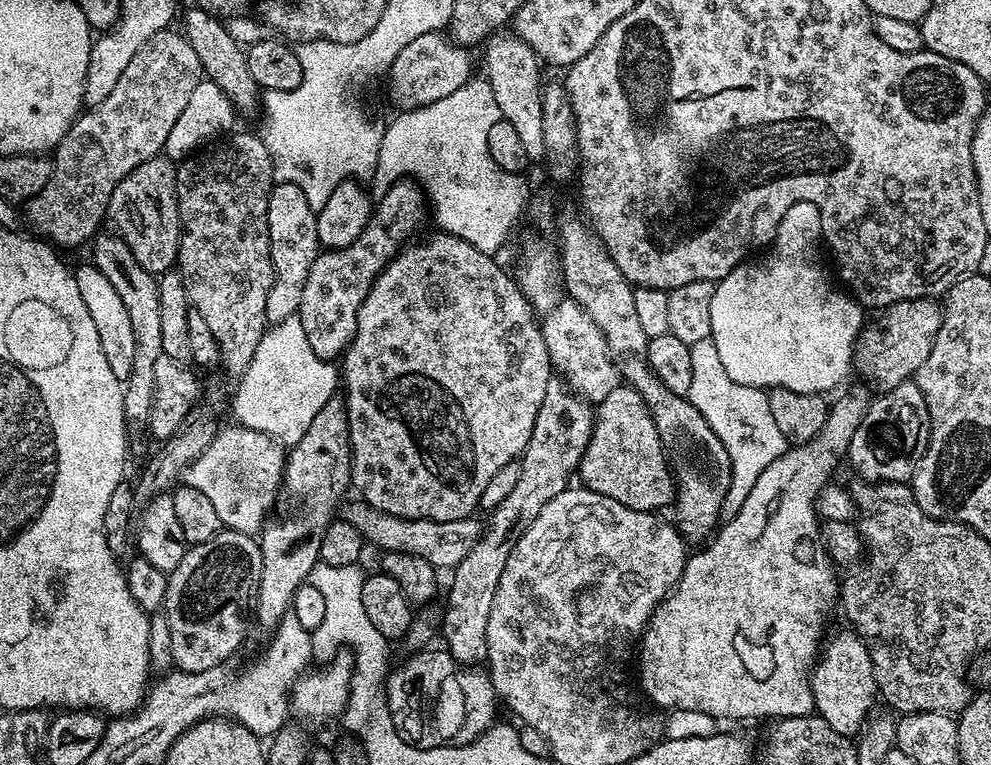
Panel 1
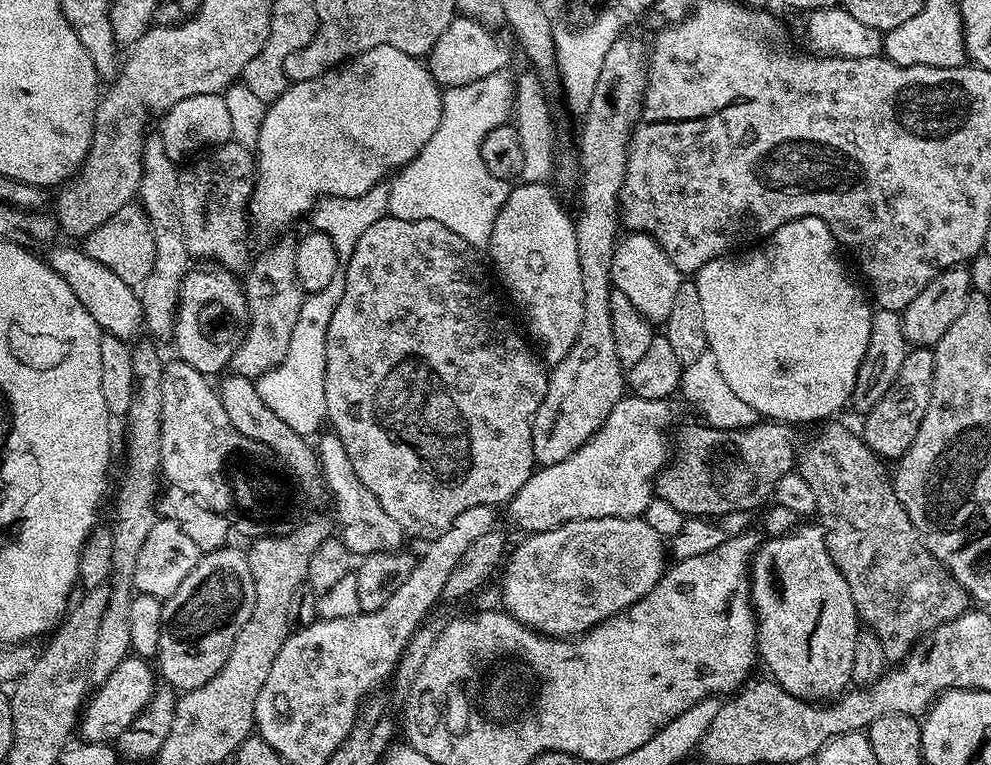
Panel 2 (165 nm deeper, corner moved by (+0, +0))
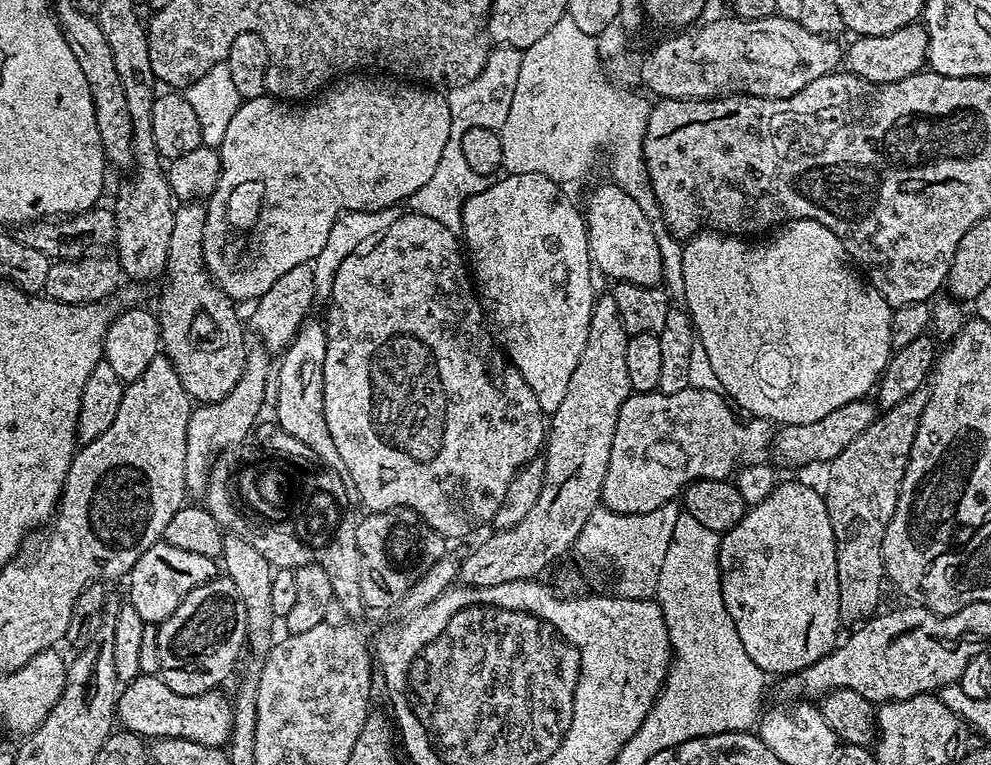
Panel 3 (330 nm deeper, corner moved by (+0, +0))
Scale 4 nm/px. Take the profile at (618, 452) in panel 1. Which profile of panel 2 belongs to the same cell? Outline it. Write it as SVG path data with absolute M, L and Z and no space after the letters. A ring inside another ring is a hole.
M757 422L748 428L684 424L676 436L674 432L674 459L656 477L655 495L684 518L720 518L716 516L748 512L773 495L778 478L797 467L798 443L792 432L793 425L783 422Z

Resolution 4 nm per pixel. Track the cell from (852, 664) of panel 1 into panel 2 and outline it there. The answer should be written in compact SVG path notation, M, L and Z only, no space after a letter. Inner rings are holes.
M812 522L801 523L785 536L765 539L752 557L750 587L756 614L756 650L768 667L767 675L790 694L813 702L831 702L852 684L854 642L860 637L862 621L856 615L846 578L826 550L824 531L808 523Z

